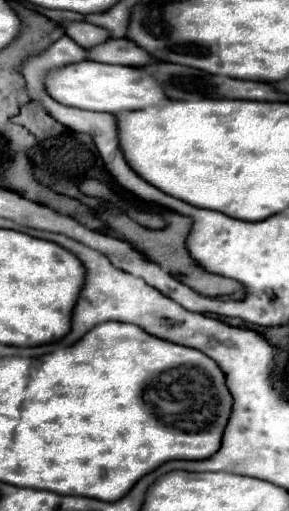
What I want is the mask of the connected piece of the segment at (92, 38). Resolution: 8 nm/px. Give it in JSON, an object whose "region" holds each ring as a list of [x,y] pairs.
{"region":[[[70,22],[70,24],[66,24],[64,32],[82,48],[92,48],[92,46],[102,44],[110,38],[110,34],[104,28],[98,28],[88,22]]]}

